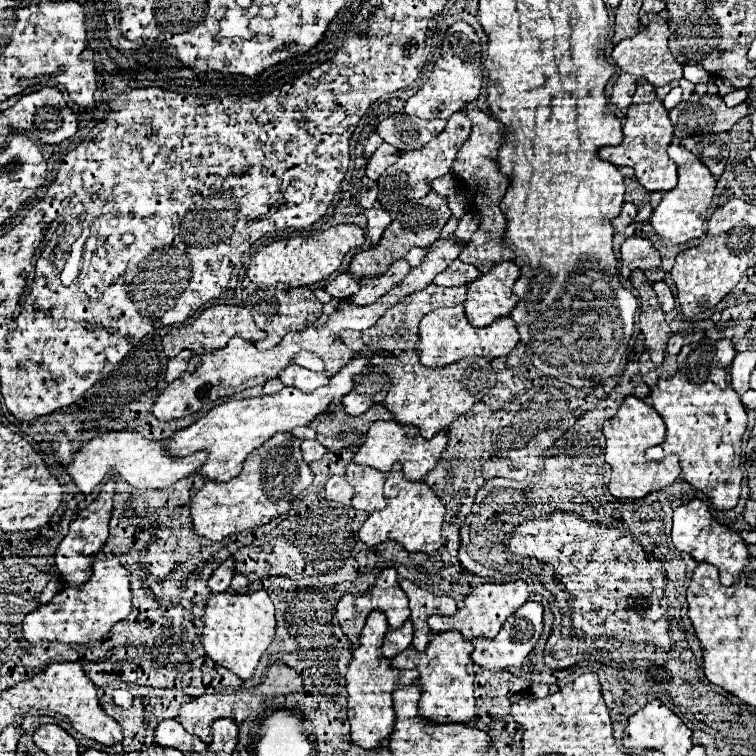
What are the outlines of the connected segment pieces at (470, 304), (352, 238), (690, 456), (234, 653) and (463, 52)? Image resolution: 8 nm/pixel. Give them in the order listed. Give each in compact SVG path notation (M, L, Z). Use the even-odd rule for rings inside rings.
M499 262L489 272L467 284L465 316L471 326L489 326L499 316L509 316L517 298L511 288L519 278L515 262Z
M337 224L307 238L295 236L287 240L277 240L267 244L259 254L255 254L255 258L247 268L247 276L251 282L267 284L267 286L277 282L289 286L311 286L319 280L325 280L331 272L335 272L341 266L343 256L349 250L363 246L363 242L365 242L363 230L355 224Z
M717 340L715 348L693 350L693 344L683 346L677 356L677 374L669 380L659 380L649 394L651 406L667 424L667 438L663 444L647 450L647 460L661 460L667 454L677 454L681 460L681 478L709 496L709 502L717 510L729 510L737 504L743 480L739 458L741 436L747 428L747 412L739 394L727 390L729 374L723 374L723 366L729 366L733 356L735 348L731 340ZM691 366L697 368L699 374L691 374ZM709 366L717 368L711 372Z
M257 590L249 594L223 592L223 594L213 594L207 600L201 644L215 662L229 668L241 680L253 676L259 658L271 644L273 636L275 636L275 608L273 608L273 600L265 590Z
M461 22L453 24L441 44L441 54L433 66L429 80L405 102L405 114L413 114L417 118L443 118L447 120L453 112L463 110L467 102L475 102L481 90L483 70L481 70L481 42L477 32Z

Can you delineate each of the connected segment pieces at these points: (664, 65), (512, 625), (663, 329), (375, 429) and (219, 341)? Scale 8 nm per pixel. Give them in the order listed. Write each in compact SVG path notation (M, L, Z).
M649 14L649 24L641 32L637 32L633 38L621 40L613 48L611 58L619 66L621 72L629 72L637 78L645 78L653 86L665 86L671 80L679 80L683 76L683 66L673 58L673 54L667 48L669 36L671 32L669 32L667 22L659 14Z
M525 602L513 616L509 616L503 624L503 628L499 630L499 634L495 638L475 638L475 650L473 650L473 662L487 668L487 670L495 670L495 668L519 668L523 664L523 660L527 658L527 654L533 650L533 646L537 644L539 636L543 630L543 606L539 602Z
M633 270L631 272L631 284L639 292L641 300L641 314L639 314L639 328L645 336L645 346L651 352L651 360L655 366L661 366L667 340L669 340L669 326L665 322L665 312L659 306L659 300L651 288L651 282L645 278L643 272Z
M377 420L377 422L371 422L371 426L367 430L367 438L365 438L363 446L359 448L359 452L353 456L353 462L377 468L381 472L389 472L391 466L395 462L399 462L403 466L403 474L407 480L421 480L427 472L431 472L437 466L437 462L441 460L441 454L447 446L449 446L447 432L439 432L431 440L425 440L417 432L415 426L405 426L395 420L389 420L389 422Z
M215 304L205 308L197 318L193 318L191 322L185 322L183 326L175 328L173 332L163 336L163 350L169 358L177 356L181 350L189 348L193 354L203 354L203 352L211 352L217 348L223 348L233 336L241 336L249 342L257 342L263 340L267 336L265 330L261 330L255 322L253 316L243 308L243 306L229 306L229 304Z

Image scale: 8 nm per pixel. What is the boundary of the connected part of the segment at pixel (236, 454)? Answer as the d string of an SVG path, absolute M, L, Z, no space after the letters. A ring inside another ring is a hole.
M371 348L361 350L337 374L333 374L329 378L327 386L321 386L315 392L305 394L293 386L285 386L281 392L277 392L273 396L257 396L257 398L231 400L225 404L219 404L219 406L211 408L195 424L191 424L191 426L183 428L181 432L177 432L175 436L171 436L167 450L169 450L169 454L175 454L175 456L187 456L197 450L207 450L209 458L201 466L199 474L209 480L227 482L241 472L245 458L253 450L263 446L275 432L291 432L297 426L307 426L317 414L323 414L335 398L349 394L349 390L353 388L355 374L359 374L371 362L371 358L375 354L379 354L379 352L371 350Z

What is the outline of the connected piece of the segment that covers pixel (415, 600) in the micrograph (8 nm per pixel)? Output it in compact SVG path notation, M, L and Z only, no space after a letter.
M401 580L399 586L409 598L409 608L411 608L411 620L415 628L427 626L427 618L431 614L453 614L457 610L457 604L451 596L437 596L431 594L419 586L415 586L409 580Z

